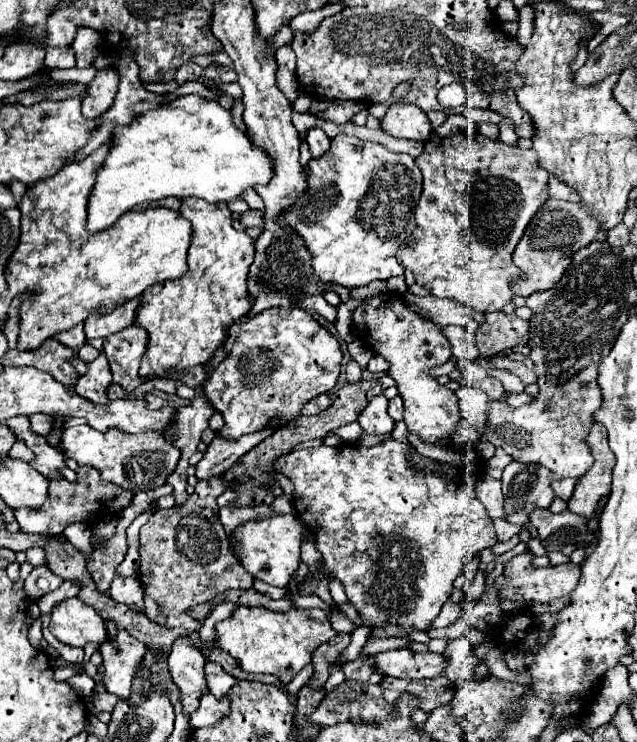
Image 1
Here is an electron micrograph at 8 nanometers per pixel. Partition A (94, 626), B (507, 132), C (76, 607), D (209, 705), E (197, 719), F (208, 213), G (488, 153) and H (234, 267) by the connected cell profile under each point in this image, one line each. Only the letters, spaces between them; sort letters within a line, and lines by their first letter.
A C
B
D E
F H
G

